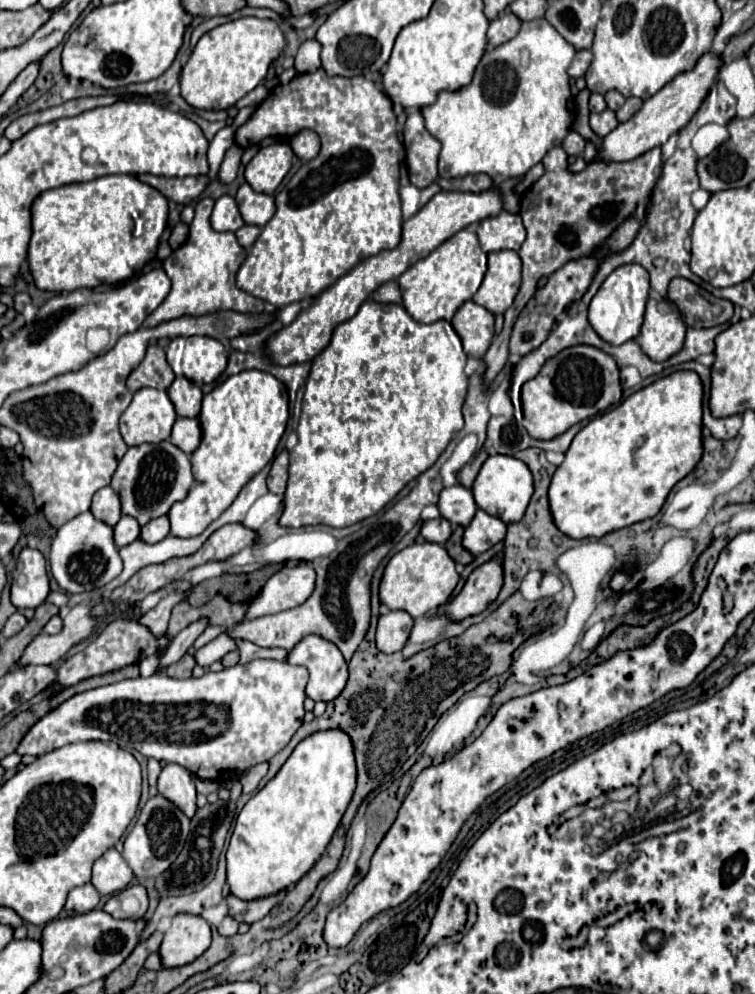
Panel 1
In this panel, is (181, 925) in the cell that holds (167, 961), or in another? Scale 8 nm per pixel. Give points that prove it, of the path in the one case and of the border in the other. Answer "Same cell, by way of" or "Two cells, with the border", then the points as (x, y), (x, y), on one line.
Same cell, by way of (183, 944)

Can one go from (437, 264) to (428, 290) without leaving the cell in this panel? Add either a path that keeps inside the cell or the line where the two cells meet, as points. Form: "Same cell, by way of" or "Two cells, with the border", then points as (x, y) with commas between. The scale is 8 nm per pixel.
Same cell, by way of (436, 279), (429, 288)

